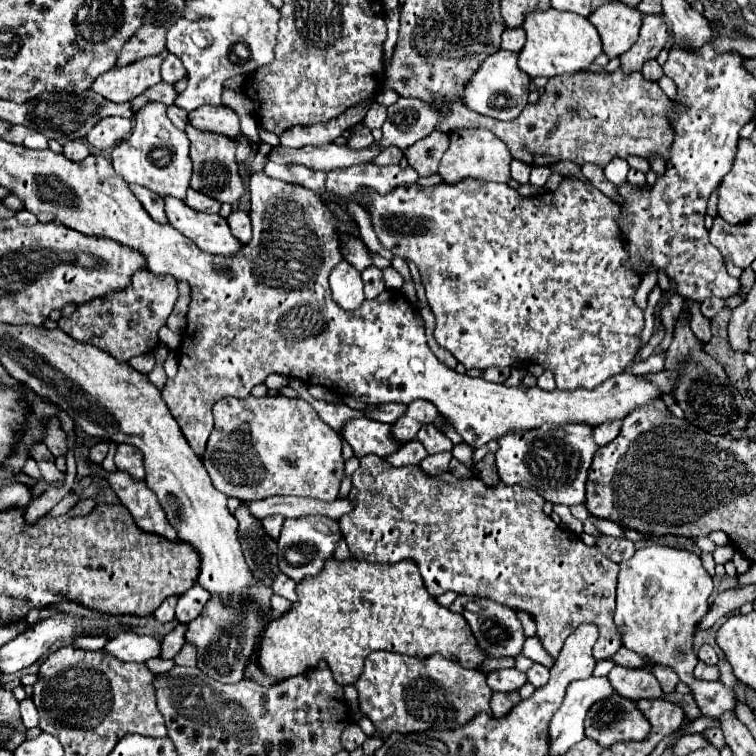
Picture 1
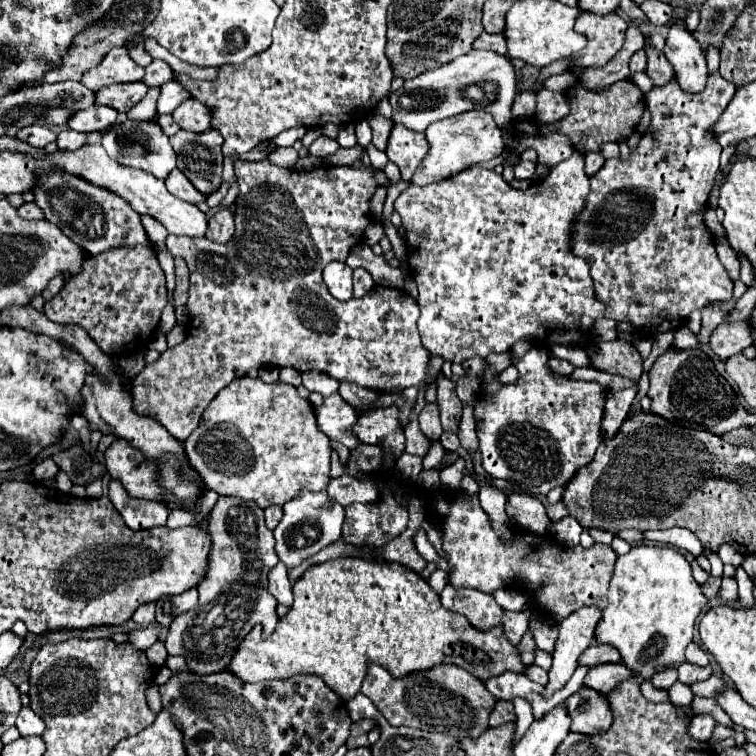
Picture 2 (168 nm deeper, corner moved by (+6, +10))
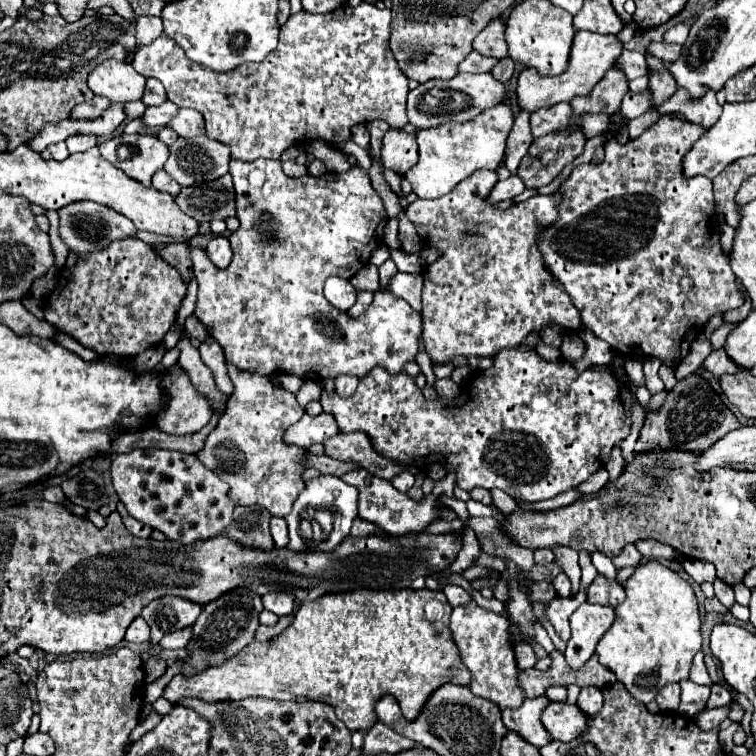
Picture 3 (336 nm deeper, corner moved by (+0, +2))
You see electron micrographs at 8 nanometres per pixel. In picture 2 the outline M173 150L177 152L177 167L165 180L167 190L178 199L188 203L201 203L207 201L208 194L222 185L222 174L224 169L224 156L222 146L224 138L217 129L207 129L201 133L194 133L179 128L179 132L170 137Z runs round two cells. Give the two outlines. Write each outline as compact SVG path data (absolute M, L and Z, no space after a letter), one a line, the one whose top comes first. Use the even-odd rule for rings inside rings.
M179 128L179 132L170 137L173 150L177 152L178 171L183 173L195 189L206 195L213 194L222 185L224 156L222 146L224 138L217 129L207 129L201 133L194 133Z
M176 168L173 169L172 173L169 173L165 180L165 186L172 195L175 195L178 199L183 199L183 201L188 201L188 203L206 202L208 198L206 194L195 189L191 181Z

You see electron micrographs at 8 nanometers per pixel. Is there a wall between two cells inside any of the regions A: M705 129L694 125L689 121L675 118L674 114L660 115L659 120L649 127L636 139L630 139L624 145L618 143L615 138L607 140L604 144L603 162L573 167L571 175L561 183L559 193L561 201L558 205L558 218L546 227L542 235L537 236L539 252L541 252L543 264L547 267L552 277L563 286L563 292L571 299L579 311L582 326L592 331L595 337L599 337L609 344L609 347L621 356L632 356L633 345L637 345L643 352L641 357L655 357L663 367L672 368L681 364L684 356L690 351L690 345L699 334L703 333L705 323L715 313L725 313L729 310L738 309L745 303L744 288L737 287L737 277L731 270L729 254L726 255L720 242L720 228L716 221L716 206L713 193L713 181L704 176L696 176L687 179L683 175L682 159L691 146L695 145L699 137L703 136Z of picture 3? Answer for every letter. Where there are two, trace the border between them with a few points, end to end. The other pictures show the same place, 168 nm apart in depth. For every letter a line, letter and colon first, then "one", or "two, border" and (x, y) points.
A: one

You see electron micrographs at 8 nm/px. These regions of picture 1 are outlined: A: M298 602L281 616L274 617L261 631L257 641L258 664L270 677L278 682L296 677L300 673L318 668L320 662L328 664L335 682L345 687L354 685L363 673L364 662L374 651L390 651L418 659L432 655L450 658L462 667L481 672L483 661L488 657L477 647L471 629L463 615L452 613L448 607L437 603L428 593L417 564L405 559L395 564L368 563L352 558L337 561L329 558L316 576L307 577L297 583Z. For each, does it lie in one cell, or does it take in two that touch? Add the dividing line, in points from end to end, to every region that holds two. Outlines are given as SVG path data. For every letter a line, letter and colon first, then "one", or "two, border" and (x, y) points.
A: one

